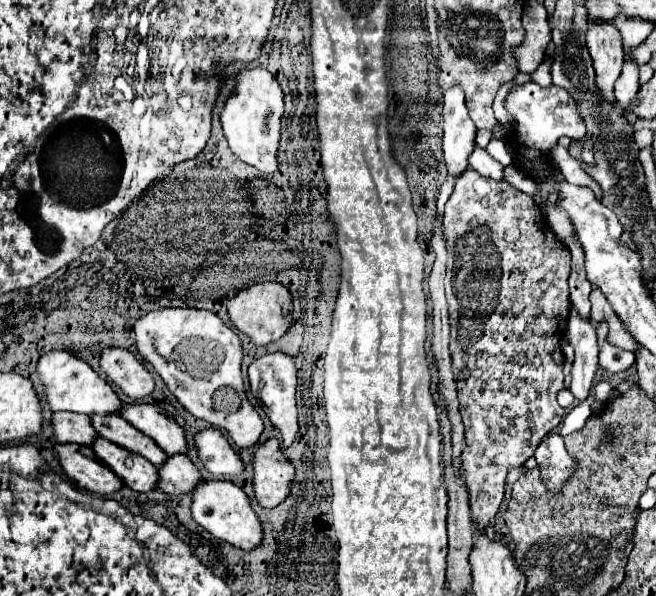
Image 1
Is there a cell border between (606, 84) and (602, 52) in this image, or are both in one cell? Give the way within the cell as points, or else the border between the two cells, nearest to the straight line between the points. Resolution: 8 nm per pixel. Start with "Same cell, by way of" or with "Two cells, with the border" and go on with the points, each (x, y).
Same cell, by way of (610, 68)

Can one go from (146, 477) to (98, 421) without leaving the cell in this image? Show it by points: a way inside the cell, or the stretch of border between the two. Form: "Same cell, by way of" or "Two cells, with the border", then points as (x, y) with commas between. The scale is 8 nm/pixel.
Two cells, with the border (99, 436), (109, 439), (112, 443), (120, 445), (120, 447), (132, 453), (139, 453), (143, 458), (157, 466)

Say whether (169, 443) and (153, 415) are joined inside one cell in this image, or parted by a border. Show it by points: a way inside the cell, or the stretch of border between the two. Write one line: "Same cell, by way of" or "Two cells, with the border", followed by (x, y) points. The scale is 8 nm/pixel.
Same cell, by way of (156, 430)

